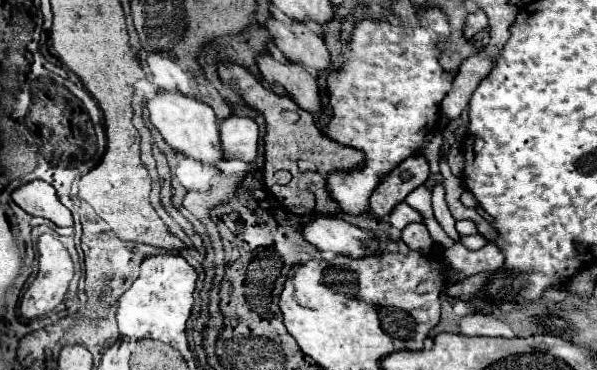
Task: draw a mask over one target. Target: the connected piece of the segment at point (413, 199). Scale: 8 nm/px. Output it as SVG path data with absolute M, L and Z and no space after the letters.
M420 185L418 189L414 189L412 193L408 193L408 197L404 199L406 205L410 205L412 209L416 209L422 215L422 223L426 225L428 231L434 229L434 225L438 225L438 221L432 215L432 191L428 185Z

